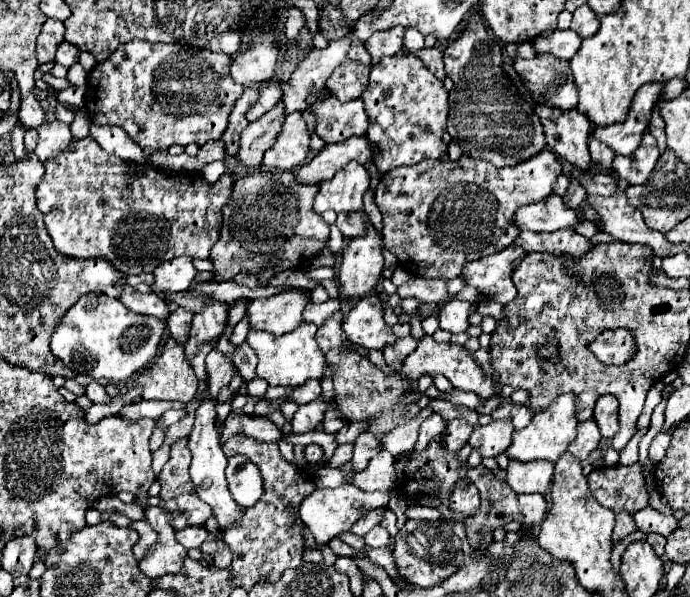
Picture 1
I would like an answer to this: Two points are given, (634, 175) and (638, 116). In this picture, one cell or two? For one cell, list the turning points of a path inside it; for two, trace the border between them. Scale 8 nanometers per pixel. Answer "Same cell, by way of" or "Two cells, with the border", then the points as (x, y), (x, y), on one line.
Two cells, with the border (616, 155), (630, 155), (633, 151), (635, 151), (635, 149), (637, 149), (637, 147), (639, 147), (641, 141), (643, 140), (644, 134), (646, 133)

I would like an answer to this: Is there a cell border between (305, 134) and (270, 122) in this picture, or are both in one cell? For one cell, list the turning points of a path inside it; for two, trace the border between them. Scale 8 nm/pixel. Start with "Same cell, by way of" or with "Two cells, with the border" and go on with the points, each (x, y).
Two cells, with the border (262, 163), (265, 151), (274, 145), (277, 137), (281, 134), (288, 114)

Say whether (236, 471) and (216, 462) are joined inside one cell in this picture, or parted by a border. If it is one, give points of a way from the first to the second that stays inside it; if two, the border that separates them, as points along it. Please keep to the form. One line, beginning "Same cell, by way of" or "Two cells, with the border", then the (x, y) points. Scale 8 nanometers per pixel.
Two cells, with the border (228, 458), (226, 480), (228, 481), (229, 491), (233, 499), (239, 505), (242, 505), (242, 508), (245, 508)

